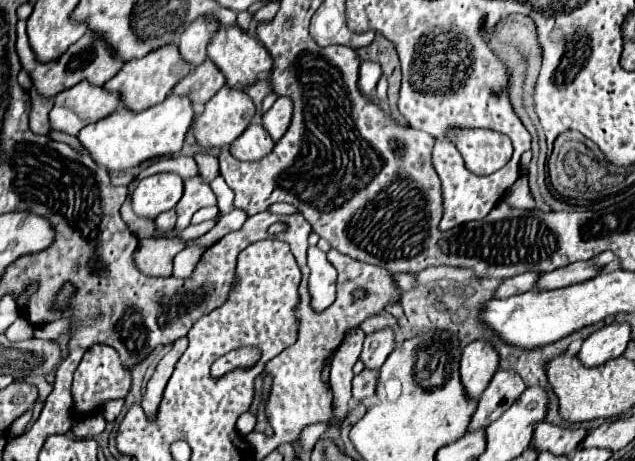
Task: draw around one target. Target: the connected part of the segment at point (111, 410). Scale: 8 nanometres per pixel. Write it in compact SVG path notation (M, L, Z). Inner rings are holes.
M112 401L112 403L106 403L104 409L102 409L102 415L106 417L106 421L114 421L122 409L124 401Z

